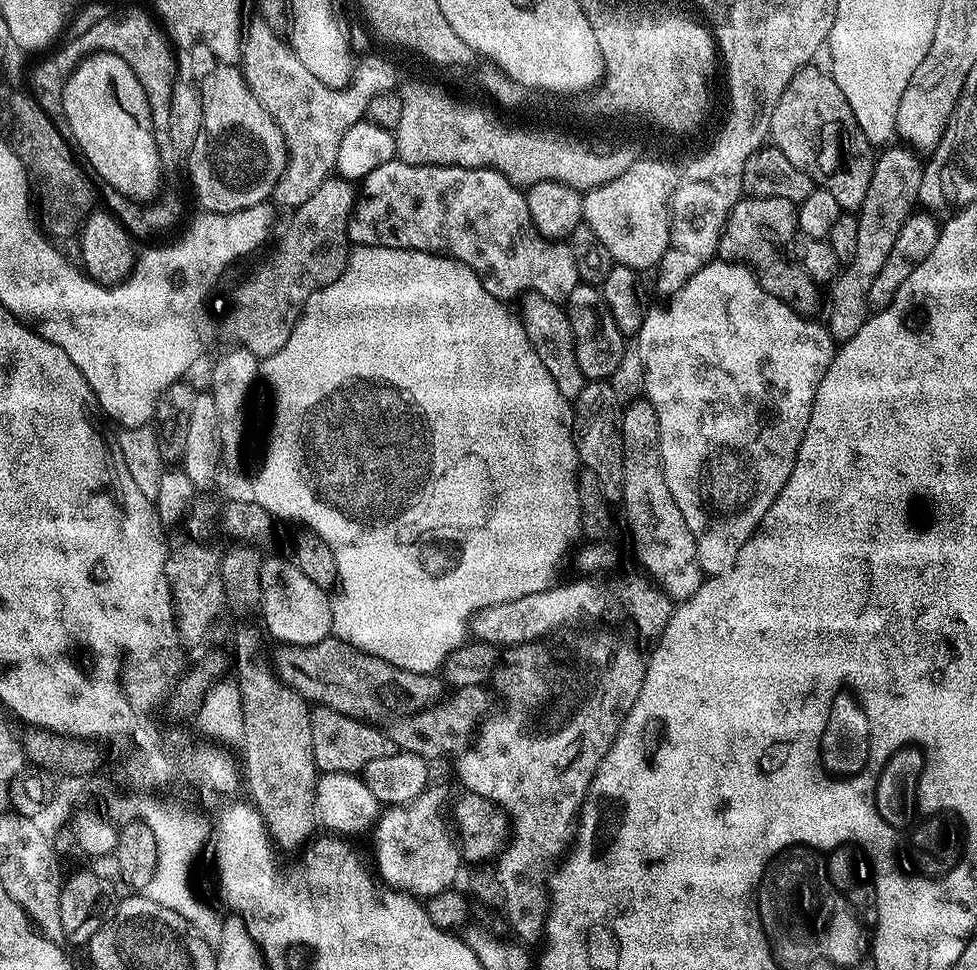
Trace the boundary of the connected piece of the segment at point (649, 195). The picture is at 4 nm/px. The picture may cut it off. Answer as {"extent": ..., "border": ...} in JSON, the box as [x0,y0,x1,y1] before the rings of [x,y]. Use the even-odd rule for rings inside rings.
{"extent":[584,158,677,269],"border":[[[643,158],[618,178],[591,189],[584,196],[584,219],[610,250],[613,261],[627,268],[655,269],[668,249],[671,222],[669,204],[677,185],[677,169],[664,160]]]}

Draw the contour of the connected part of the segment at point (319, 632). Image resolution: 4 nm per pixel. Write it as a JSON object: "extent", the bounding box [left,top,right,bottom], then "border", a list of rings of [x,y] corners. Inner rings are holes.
{"extent":[260,556,332,644],"border":[[[272,556],[260,565],[260,606],[264,612],[263,627],[277,636],[280,644],[316,644],[320,639],[327,639],[332,626],[332,601],[329,593],[318,591],[310,578],[304,580],[306,574],[302,570],[292,572],[291,559],[283,560],[280,556]],[[292,600],[304,600],[304,608],[284,608],[284,604],[292,604]]]}

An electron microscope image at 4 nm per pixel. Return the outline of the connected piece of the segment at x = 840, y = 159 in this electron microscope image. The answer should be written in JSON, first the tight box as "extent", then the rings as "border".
{"extent":[770,66,874,213],"border":[[[819,66],[802,67],[790,78],[774,109],[770,138],[810,177],[813,185],[830,190],[845,213],[860,209],[870,185],[874,146],[862,134],[846,94],[832,81],[824,81]]]}

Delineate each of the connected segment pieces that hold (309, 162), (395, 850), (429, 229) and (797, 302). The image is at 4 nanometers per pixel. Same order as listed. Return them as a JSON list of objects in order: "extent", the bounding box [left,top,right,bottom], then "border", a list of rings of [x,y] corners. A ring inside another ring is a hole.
[{"extent":[238,18,397,210],"border":[[[253,18],[247,21],[242,32],[242,43],[240,45],[240,59],[238,67],[244,74],[244,81],[247,82],[254,98],[262,102],[262,106],[274,118],[274,122],[279,126],[280,133],[284,136],[284,144],[288,147],[288,164],[284,167],[284,172],[280,175],[276,187],[272,190],[271,199],[277,209],[294,210],[318,190],[324,181],[328,179],[330,173],[336,166],[336,155],[338,146],[342,140],[342,134],[350,130],[359,120],[365,119],[370,104],[370,98],[374,98],[379,92],[390,92],[397,87],[396,68],[388,60],[383,60],[380,56],[368,56],[364,61],[357,63],[352,70],[352,77],[347,87],[332,89],[323,85],[310,74],[303,66],[302,62],[295,56],[291,43],[280,41],[281,33],[272,28],[266,21]]]},{"extent":[372,791,457,898],"border":[[[425,791],[418,800],[410,804],[394,804],[387,807],[379,816],[372,832],[372,841],[380,851],[381,868],[395,881],[397,889],[412,890],[416,884],[416,860],[412,852],[420,852],[420,892],[424,898],[447,892],[457,883],[454,874],[454,850],[450,842],[453,833],[448,833],[449,821],[440,813],[440,800],[432,793]]]},{"extent":[348,158,581,302],"border":[[[394,158],[390,162],[378,165],[370,174],[365,176],[358,188],[356,204],[352,207],[351,215],[348,217],[348,238],[353,245],[359,246],[386,246],[387,248],[413,248],[419,252],[435,252],[442,256],[451,256],[459,260],[461,264],[470,266],[474,274],[486,286],[490,294],[494,294],[496,300],[512,302],[515,296],[523,297],[525,294],[544,296],[548,300],[557,302],[567,301],[570,290],[578,283],[581,283],[578,274],[578,266],[574,266],[574,254],[567,243],[559,240],[551,240],[536,229],[530,218],[530,210],[526,206],[524,192],[517,185],[512,184],[500,172],[492,168],[455,168],[454,166],[434,166],[433,164],[407,164],[405,160]]]},{"extent":[719,195,821,318],"border":[[[745,195],[732,208],[720,234],[719,255],[733,262],[743,262],[755,272],[758,282],[774,298],[786,302],[795,312],[809,318],[817,314],[821,289],[815,280],[806,274],[796,259],[793,249],[798,229],[796,226],[797,205],[786,198]]]}]

